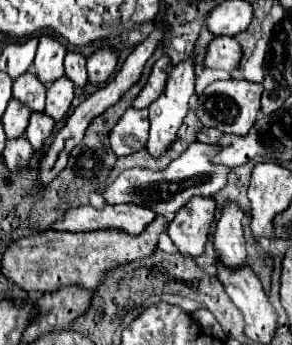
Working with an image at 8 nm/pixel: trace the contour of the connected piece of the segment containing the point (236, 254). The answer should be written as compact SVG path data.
M225 202L221 208L221 218L215 224L213 244L219 260L229 268L239 268L245 264L245 238L243 238L243 220L245 212L235 202Z

